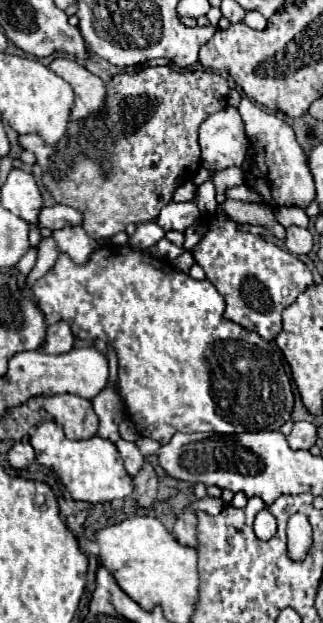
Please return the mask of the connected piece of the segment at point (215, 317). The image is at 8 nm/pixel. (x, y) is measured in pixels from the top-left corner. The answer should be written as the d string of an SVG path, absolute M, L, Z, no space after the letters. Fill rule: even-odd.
M104 245L104 247L96 249L84 265L76 265L66 253L60 253L56 265L32 285L32 291L34 291L34 299L38 301L38 307L44 313L48 325L58 323L58 321L66 321L72 327L72 333L76 331L76 335L80 339L86 339L86 341L102 339L102 341L106 341L114 347L116 357L118 357L118 365L120 365L118 367L118 393L120 393L120 397L126 405L130 421L136 425L136 431L140 435L150 437L158 443L168 443L176 431L182 431L182 433L196 433L196 431L214 431L214 433L278 431L280 425L290 421L294 395L292 395L290 379L286 375L280 351L276 351L276 347L272 343L260 339L260 335L256 335L254 331L248 331L248 329L224 319L222 317L224 315L224 297L216 291L216 287L208 279L196 281L190 275L186 275L182 271L176 271L170 263L164 263L164 269L160 269L160 267L156 267L156 263L146 259L146 255L142 251L136 251L128 245L124 245L124 247L122 245Z

